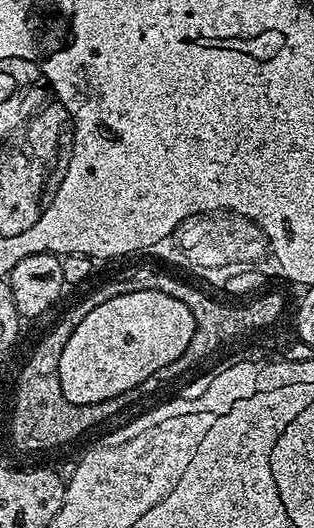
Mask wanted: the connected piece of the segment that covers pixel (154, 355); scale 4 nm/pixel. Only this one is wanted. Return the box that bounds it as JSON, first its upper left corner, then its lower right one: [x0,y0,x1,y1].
[58,290,193,405]

